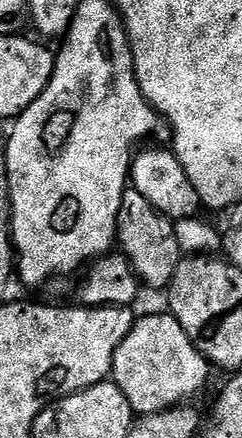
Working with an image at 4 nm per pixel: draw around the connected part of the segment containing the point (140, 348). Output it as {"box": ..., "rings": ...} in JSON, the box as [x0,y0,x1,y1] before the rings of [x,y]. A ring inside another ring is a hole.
{"box":[112,311,212,416],"rings":[[[165,311],[158,312],[155,316],[139,315],[135,319],[132,330],[114,355],[114,371],[112,373],[112,383],[120,386],[124,398],[132,406],[132,410],[138,416],[147,416],[157,412],[166,412],[169,408],[176,408],[185,405],[202,387],[206,384],[206,379],[212,373],[211,365],[196,350],[196,346],[184,334],[184,326],[176,322],[176,318]]]}

